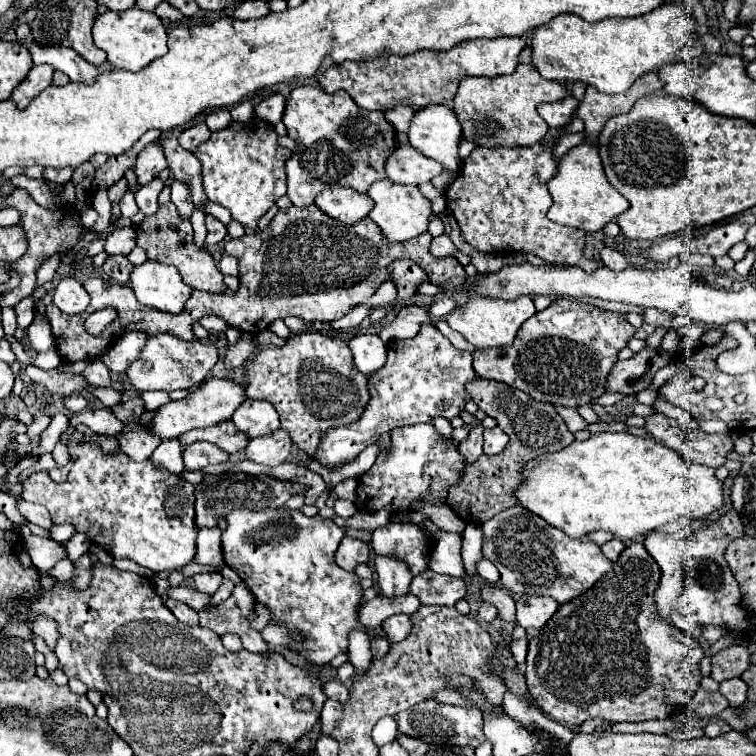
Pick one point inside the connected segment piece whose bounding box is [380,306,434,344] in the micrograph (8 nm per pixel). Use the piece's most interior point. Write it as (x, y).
(406, 325)

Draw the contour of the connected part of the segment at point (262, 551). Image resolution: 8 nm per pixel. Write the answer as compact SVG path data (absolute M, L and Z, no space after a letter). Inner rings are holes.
M266 508L266 510L232 510L226 516L228 528L222 534L224 562L242 578L250 588L256 602L270 610L270 622L282 622L290 632L300 636L296 652L314 664L328 664L334 656L348 650L348 634L352 630L362 630L370 640L386 638L382 628L364 628L358 620L358 610L362 606L364 588L360 586L360 576L356 572L346 572L334 562L334 552L346 530L336 522L316 516L304 516L300 510L286 508Z

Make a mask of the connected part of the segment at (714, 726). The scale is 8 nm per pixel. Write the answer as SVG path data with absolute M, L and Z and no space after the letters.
M712 720L706 728L704 728L704 732L706 732L706 736L720 736L720 734L726 734L726 732L730 732L732 728L730 728L730 724L726 724L726 722L720 722L720 720Z

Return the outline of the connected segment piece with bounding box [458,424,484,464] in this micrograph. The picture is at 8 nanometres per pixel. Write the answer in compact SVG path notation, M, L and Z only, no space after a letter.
M476 424L470 430L470 436L464 442L460 442L460 446L458 446L458 452L464 456L466 464L470 464L482 456L482 430L484 428L480 424Z

